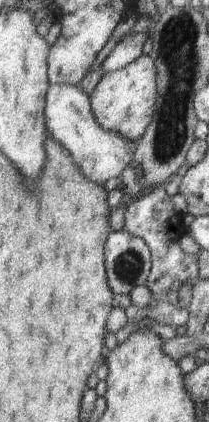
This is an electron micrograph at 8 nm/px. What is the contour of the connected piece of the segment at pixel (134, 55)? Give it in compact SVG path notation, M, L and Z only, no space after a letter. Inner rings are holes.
M134 30L132 34L122 39L104 61L102 77L106 73L114 73L114 71L126 67L126 65L138 59L140 55L143 55L144 41L146 41L145 32L138 30Z

